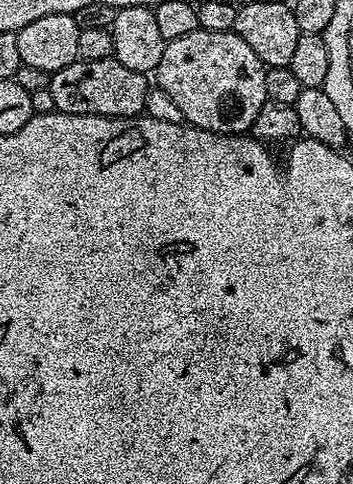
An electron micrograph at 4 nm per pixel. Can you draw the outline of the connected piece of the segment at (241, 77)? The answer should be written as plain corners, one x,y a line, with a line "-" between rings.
199,30
167,40
162,61
158,61
154,72
154,83
182,109
185,124
219,135
251,132
259,110
268,102
264,63
233,30
226,33

